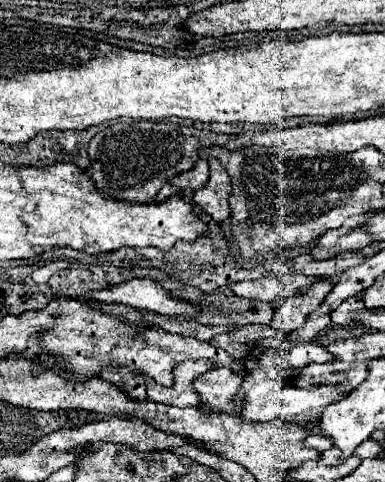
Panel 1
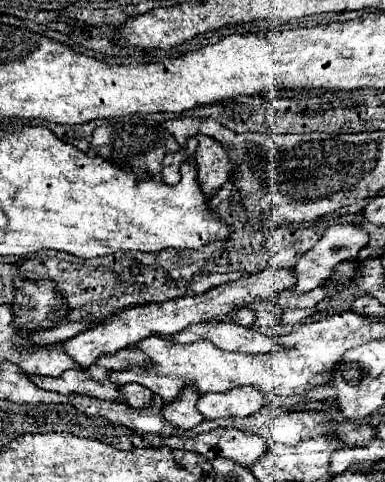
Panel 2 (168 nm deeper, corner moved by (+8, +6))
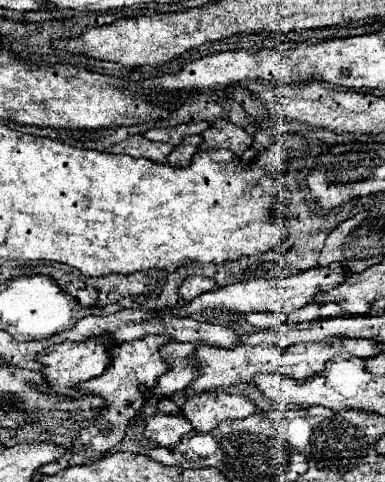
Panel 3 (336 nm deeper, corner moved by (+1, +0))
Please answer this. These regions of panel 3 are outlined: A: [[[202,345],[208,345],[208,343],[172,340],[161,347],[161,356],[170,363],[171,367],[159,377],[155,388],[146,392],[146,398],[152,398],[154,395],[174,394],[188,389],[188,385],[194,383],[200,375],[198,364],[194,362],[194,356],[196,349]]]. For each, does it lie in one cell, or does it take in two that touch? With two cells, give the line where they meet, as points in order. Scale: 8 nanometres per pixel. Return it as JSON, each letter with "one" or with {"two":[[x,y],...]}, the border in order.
{"A":"one"}

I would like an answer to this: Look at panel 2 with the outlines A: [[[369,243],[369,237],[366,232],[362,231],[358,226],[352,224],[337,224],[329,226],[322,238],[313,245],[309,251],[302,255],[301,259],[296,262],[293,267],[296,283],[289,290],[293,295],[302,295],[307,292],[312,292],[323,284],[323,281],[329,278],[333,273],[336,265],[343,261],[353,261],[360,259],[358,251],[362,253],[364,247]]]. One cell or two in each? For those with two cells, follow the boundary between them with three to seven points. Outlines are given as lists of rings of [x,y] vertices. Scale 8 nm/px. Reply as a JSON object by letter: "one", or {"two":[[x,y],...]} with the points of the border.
{"A":"one"}

